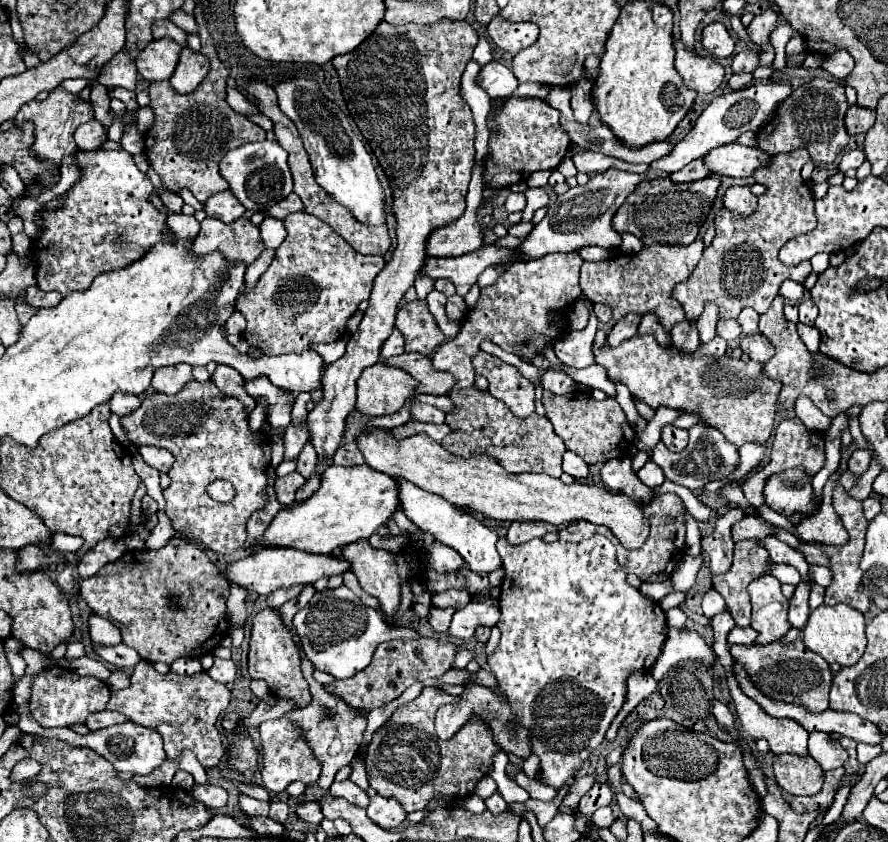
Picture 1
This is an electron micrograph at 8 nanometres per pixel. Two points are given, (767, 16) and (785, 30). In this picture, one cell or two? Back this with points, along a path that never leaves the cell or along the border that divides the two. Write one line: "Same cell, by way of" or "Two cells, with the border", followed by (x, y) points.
Two cells, with the border (773, 63), (775, 52), (773, 46), (769, 43), (769, 35), (779, 24)

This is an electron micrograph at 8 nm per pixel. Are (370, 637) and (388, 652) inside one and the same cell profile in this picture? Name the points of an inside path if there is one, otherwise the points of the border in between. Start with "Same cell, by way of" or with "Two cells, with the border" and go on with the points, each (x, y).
Two cells, with the border (365, 669), (371, 664), (373, 655), (375, 654), (375, 651), (379, 648), (379, 645), (382, 645), (387, 641), (392, 641), (395, 639), (412, 638)

